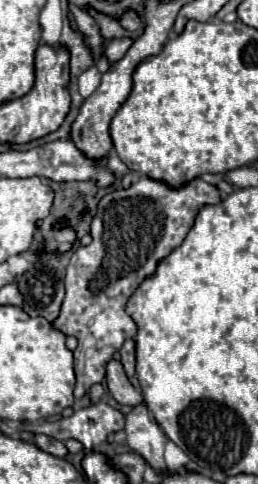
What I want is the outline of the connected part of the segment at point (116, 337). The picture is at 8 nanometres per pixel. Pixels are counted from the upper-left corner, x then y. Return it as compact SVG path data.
M140 178L134 182L128 190L114 190L106 194L96 210L96 216L90 226L92 244L78 246L76 252L70 258L68 270L66 270L66 298L62 304L60 318L54 322L58 330L62 330L66 336L78 338L78 348L74 350L74 372L76 372L76 386L74 386L74 398L80 400L92 384L98 384L106 376L106 364L112 358L116 350L120 350L122 342L126 338L136 336L136 324L126 314L126 302L132 296L132 290L146 278L152 276L152 270L156 270L156 262L164 258L164 254L170 254L182 240L184 234L192 228L192 222L196 218L196 212L200 206L206 206L208 202L220 202L218 188L204 182L204 180L190 180L180 188L172 188L166 182L152 180L152 178Z

